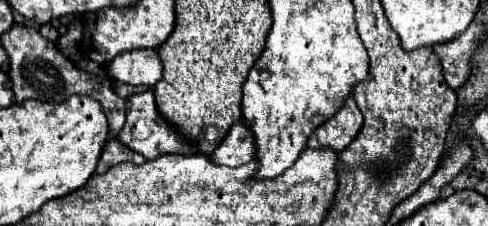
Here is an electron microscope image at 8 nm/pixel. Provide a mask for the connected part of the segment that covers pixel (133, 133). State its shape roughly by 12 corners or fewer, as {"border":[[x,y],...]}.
{"border":[[153,92],[127,100],[117,140],[147,160],[165,152],[199,154],[163,120]]}

